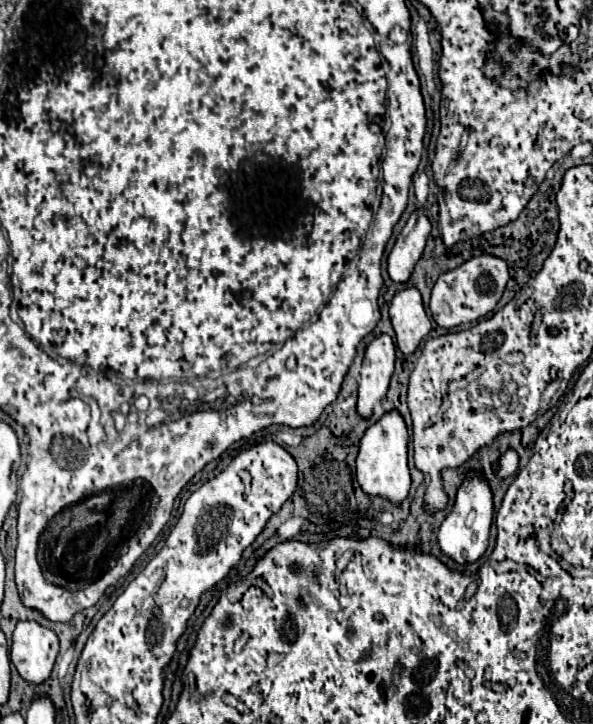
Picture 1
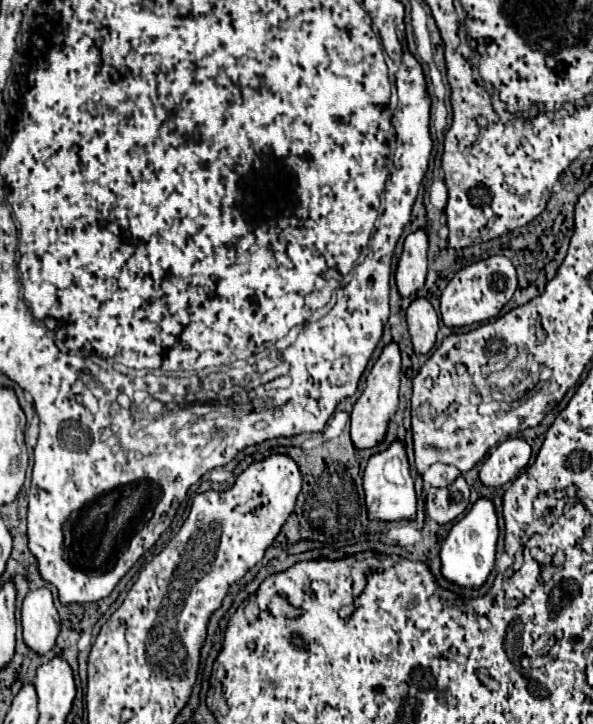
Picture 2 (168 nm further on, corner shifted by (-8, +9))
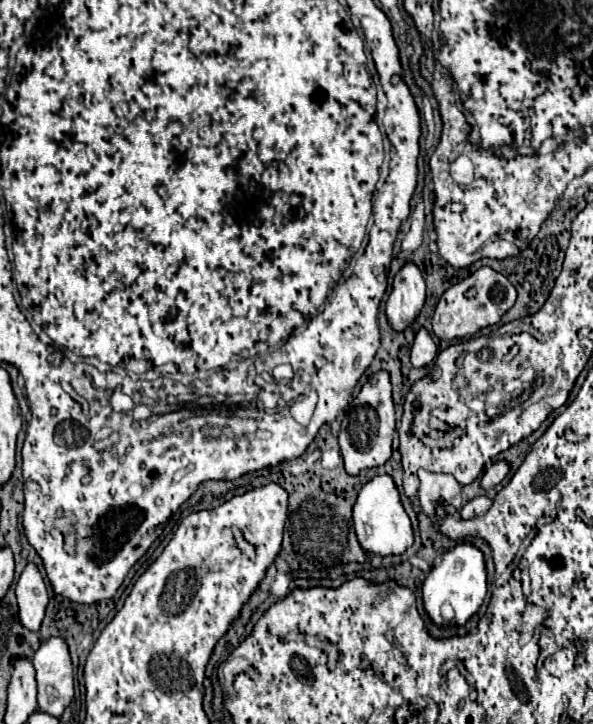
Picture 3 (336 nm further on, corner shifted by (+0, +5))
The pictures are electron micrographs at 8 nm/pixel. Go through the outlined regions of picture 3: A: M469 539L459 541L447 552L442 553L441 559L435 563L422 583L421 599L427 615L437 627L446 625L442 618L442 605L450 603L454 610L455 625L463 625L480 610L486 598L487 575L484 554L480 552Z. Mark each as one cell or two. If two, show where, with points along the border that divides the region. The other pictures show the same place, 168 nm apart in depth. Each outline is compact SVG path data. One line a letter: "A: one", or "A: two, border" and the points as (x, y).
A: one

